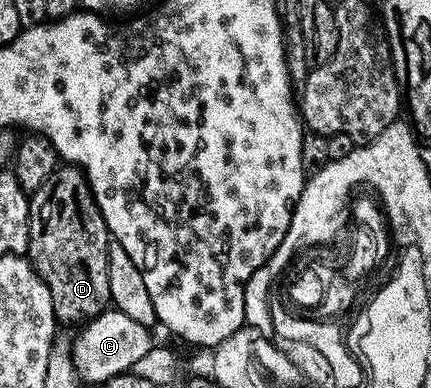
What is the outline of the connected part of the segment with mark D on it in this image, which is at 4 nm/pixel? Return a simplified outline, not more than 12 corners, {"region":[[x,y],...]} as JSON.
{"region":[[80,167],[29,200],[27,258],[62,324],[110,306],[109,226]]}

